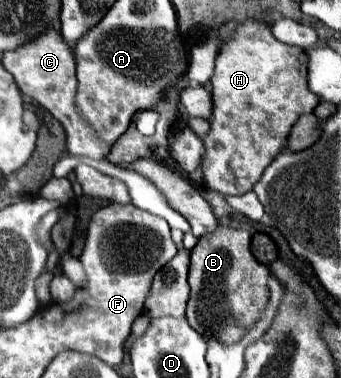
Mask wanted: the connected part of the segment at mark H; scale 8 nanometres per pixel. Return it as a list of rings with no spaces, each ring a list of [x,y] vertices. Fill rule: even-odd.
[[[241,21],[231,41],[227,41],[217,53],[213,77],[211,77],[213,111],[211,129],[205,137],[205,153],[201,161],[203,177],[209,189],[221,195],[249,193],[261,179],[271,161],[285,149],[291,127],[303,113],[313,113],[319,105],[319,97],[307,89],[307,53],[299,47],[277,41],[271,29],[259,21]]]

